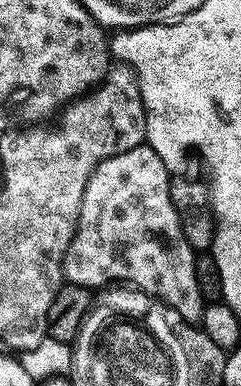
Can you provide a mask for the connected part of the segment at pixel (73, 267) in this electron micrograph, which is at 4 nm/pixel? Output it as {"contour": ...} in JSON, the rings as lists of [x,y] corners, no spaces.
{"contour":[[[153,145],[128,149],[100,161],[84,189],[78,228],[64,257],[62,273],[66,283],[74,283],[77,287],[102,289],[117,281],[145,291],[176,309],[180,317],[198,325],[202,322],[207,300],[202,299],[202,287],[198,284],[198,263],[194,260],[197,259],[196,252],[188,245],[188,237],[184,237],[180,217],[170,200],[172,172],[166,168],[166,163],[167,160],[158,154]]]}

